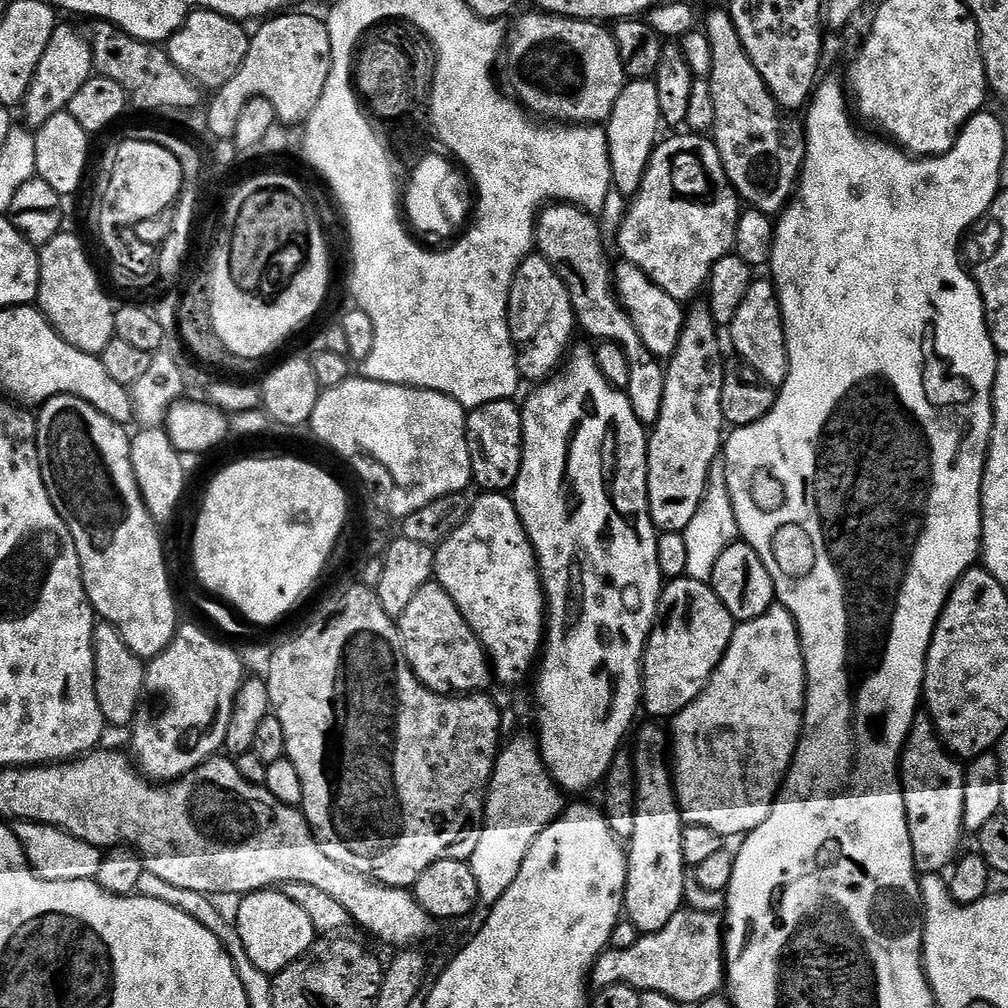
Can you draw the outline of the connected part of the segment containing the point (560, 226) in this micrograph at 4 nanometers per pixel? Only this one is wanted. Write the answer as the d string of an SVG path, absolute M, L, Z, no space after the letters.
M557 202L549 204L536 217L536 243L539 255L544 256L554 266L558 278L566 286L570 294L570 302L576 311L576 319L582 325L582 332L588 336L593 336L596 342L614 342L622 346L622 354L626 354L626 362L630 362L630 382L627 386L628 401L630 406L634 406L634 414L638 422L645 426L651 426L658 422L658 414L662 414L662 394L666 394L666 378L664 377L665 365L661 357L650 354L646 350L646 342L638 338L638 330L634 322L626 314L626 310L620 304L620 298L616 295L614 287L614 272L608 268L608 256L604 253L604 236L600 233L600 224L595 215L585 212L583 208L578 208L574 204L567 202Z

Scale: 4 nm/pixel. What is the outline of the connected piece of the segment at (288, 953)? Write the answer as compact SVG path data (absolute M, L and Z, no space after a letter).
M283 891L250 892L237 904L240 905L236 908L234 923L238 934L242 934L242 946L246 946L250 962L254 962L258 970L269 974L286 970L286 966L290 966L295 960L301 960L318 939L314 922L310 922L309 916L295 902L290 902Z

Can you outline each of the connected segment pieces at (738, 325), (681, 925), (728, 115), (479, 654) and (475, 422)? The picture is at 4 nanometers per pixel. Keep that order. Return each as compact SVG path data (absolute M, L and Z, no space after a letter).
M753 279L750 291L738 314L734 314L734 322L730 326L732 344L741 361L747 364L761 380L767 384L779 386L784 383L788 373L788 351L786 350L786 334L784 333L784 319L780 309L780 299L776 293L776 286L771 279Z
M685 906L666 922L666 926L662 926L662 930L641 935L634 946L626 950L608 948L603 952L592 968L591 987L599 990L625 984L641 994L666 994L666 998L680 1006L698 1006L725 987L724 930L721 917L719 920L712 912L699 912Z
M720 6L705 20L703 17L702 31L707 36L710 46L710 74L706 79L710 86L710 95L714 97L714 126L710 139L716 144L728 181L736 189L741 201L749 209L764 212L771 218L775 217L788 207L788 201L792 199L796 185L800 182L800 171L804 169L806 154L804 125L799 119L791 120L788 117L791 115L782 111L776 99L770 94L766 82L762 82L762 74L754 70L754 62L750 62L742 46L742 40L738 38L738 30L734 30L734 22L727 7Z
M430 582L414 594L410 606L398 617L398 627L412 673L432 692L441 692L444 696L480 694L488 683L493 683L494 673L482 642L470 630L458 606L454 606L454 598L440 584Z
M515 399L486 402L467 413L466 438L470 450L470 466L475 487L484 492L503 492L515 489L522 470L521 405Z

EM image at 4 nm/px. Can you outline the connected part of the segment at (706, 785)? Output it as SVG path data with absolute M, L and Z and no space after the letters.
M776 602L766 610L766 614L753 620L737 623L734 634L730 638L730 646L726 650L722 662L714 670L710 682L702 690L702 694L698 694L698 698L694 698L694 702L690 702L690 706L686 706L670 720L670 724L672 724L670 740L674 745L672 785L676 787L676 801L685 824L707 826L710 830L714 830L714 834L725 838L731 838L731 836L743 838L758 826L762 826L762 822L766 822L766 818L770 818L770 810L774 806L777 796L780 795L784 779L788 777L788 771L792 768L792 759L796 756L796 748L800 744L800 737L804 731L804 703L807 693L808 679L806 678L806 662L802 654L800 631L790 610L786 610L779 602Z

